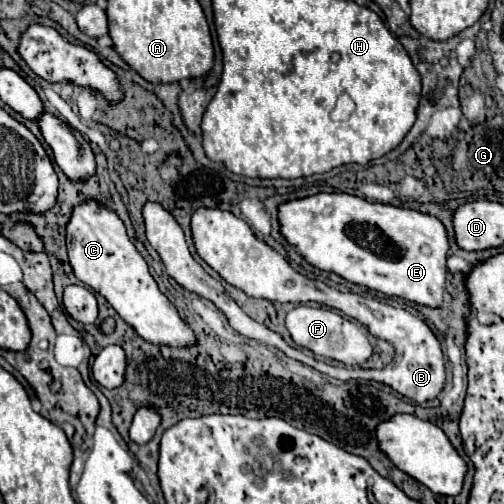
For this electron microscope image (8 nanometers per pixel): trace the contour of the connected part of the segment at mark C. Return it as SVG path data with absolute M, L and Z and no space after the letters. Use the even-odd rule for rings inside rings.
M96 200L76 206L72 220L68 222L66 246L76 278L102 294L142 340L170 348L188 348L198 344L194 330L178 316L178 310L160 292L156 280L148 272L146 260L130 242L122 220L112 210L100 206Z

